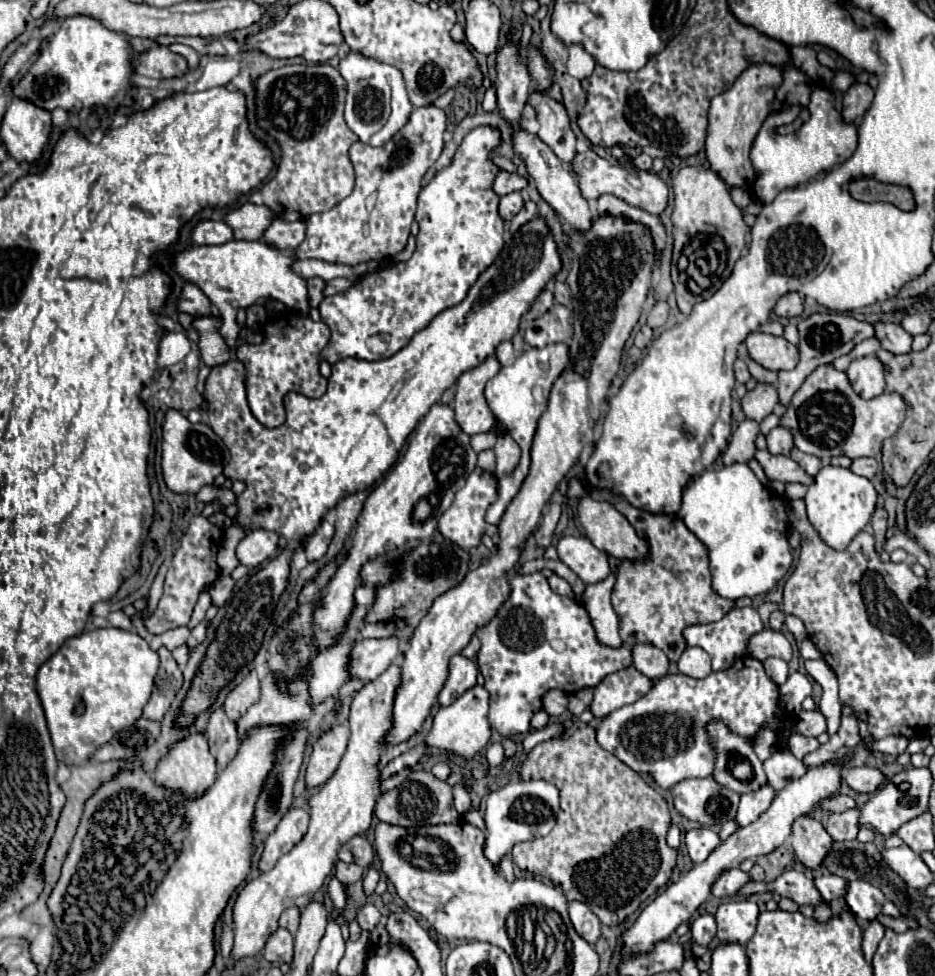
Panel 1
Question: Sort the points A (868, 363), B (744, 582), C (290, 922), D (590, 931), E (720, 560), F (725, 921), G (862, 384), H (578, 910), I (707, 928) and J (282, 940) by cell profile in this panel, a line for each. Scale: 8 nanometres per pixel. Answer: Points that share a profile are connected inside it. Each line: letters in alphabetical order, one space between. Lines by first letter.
A G
B E
C
D H
F
I
J

